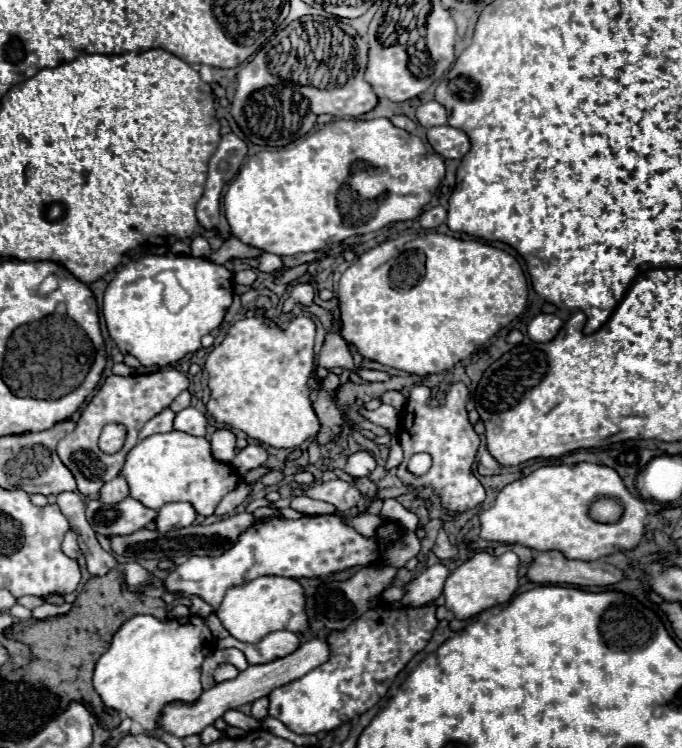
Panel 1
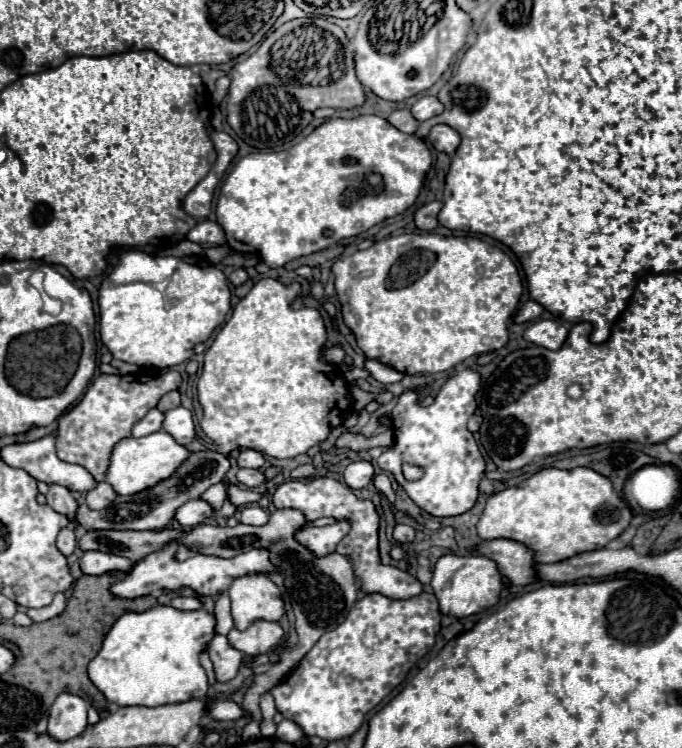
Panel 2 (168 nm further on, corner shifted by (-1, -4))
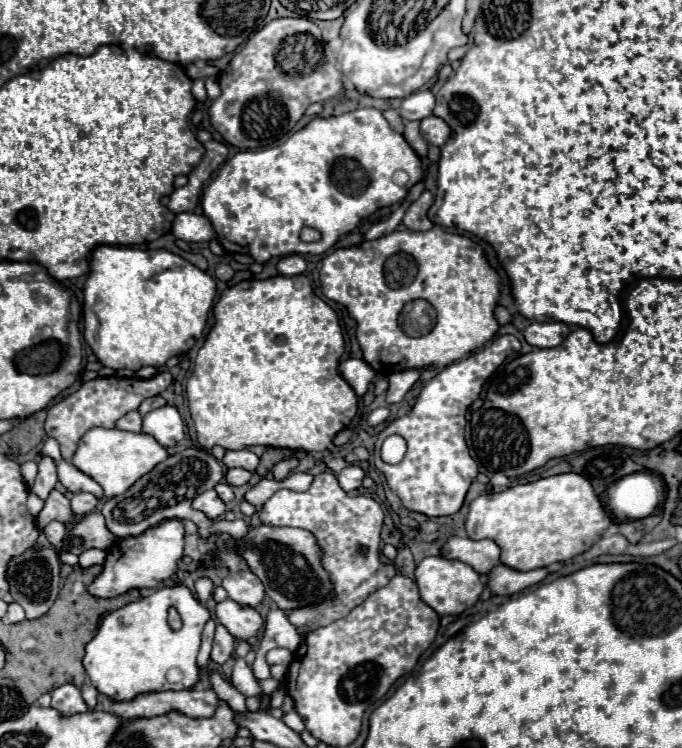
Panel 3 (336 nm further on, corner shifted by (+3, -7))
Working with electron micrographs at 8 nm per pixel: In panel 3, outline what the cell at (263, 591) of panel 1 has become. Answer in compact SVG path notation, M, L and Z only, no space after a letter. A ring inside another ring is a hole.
M249 570L229 574L223 580L223 588L227 590L229 598L235 600L243 608L257 608L265 598L261 580L257 580L257 576Z

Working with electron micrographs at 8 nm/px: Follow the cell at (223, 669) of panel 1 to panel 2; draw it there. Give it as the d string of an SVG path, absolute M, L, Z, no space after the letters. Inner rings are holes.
M215 635L209 643L209 657L215 665L217 681L231 681L237 675L243 653L233 649L225 635Z

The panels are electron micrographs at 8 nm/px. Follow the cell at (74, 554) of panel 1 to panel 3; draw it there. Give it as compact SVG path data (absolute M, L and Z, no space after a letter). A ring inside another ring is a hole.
M49 522L45 528L43 528L47 540L51 542L51 546L55 548L61 548L63 546L63 538L65 538L65 524L61 522Z

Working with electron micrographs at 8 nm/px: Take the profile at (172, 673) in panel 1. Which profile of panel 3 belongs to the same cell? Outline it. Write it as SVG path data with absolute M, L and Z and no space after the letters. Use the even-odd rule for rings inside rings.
M185 586L159 588L147 598L109 612L103 616L95 638L87 644L87 654L83 658L91 686L95 686L99 694L107 696L111 702L129 702L139 694L149 692L193 688L199 682L199 668L195 658L201 646L203 626L209 618L209 610L199 604ZM169 606L175 606L181 614L183 624L179 630L171 630L167 622ZM169 668L179 668L183 672L183 680L179 684L169 684L165 680Z

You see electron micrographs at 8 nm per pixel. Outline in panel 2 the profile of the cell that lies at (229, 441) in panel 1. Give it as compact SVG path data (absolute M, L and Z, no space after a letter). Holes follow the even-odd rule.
M195 451L191 453L179 467L177 473L173 473L173 477L167 477L163 481L159 481L157 485L143 489L135 495L127 495L127 497L119 497L119 503L115 501L111 507L101 509L101 511L93 511L87 505L79 505L77 513L75 513L75 521L85 527L87 531L93 529L137 529L137 531L161 531L167 525L171 525L171 521L175 519L175 511L185 505L191 499L199 499L205 489L209 489L211 485L223 481L225 473L229 471L229 461L225 455L217 453L217 451Z

